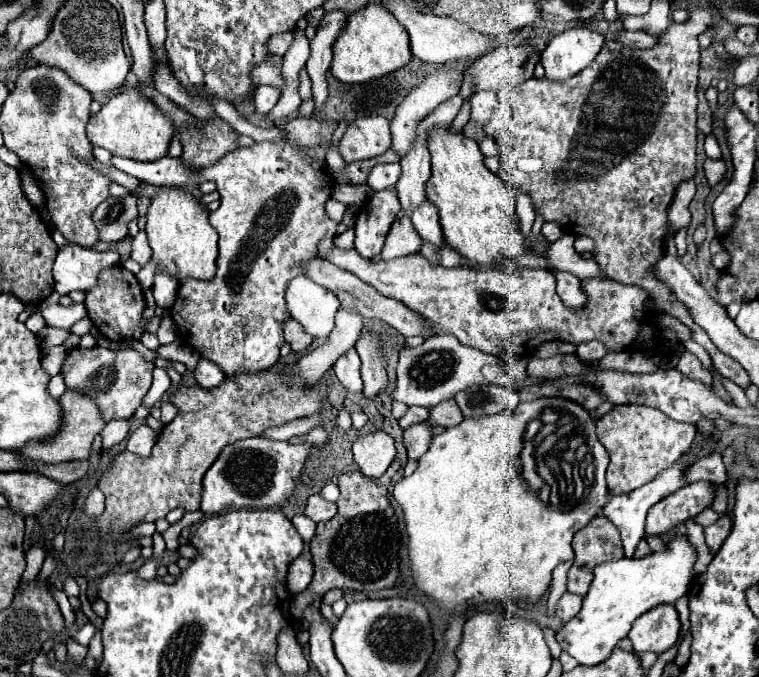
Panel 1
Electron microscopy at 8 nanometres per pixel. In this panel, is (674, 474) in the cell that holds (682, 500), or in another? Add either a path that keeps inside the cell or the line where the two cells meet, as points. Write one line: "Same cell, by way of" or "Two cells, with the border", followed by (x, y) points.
Two cells, with the border (645, 534), (647, 515), (654, 507), (654, 504), (671, 496), (689, 483)

